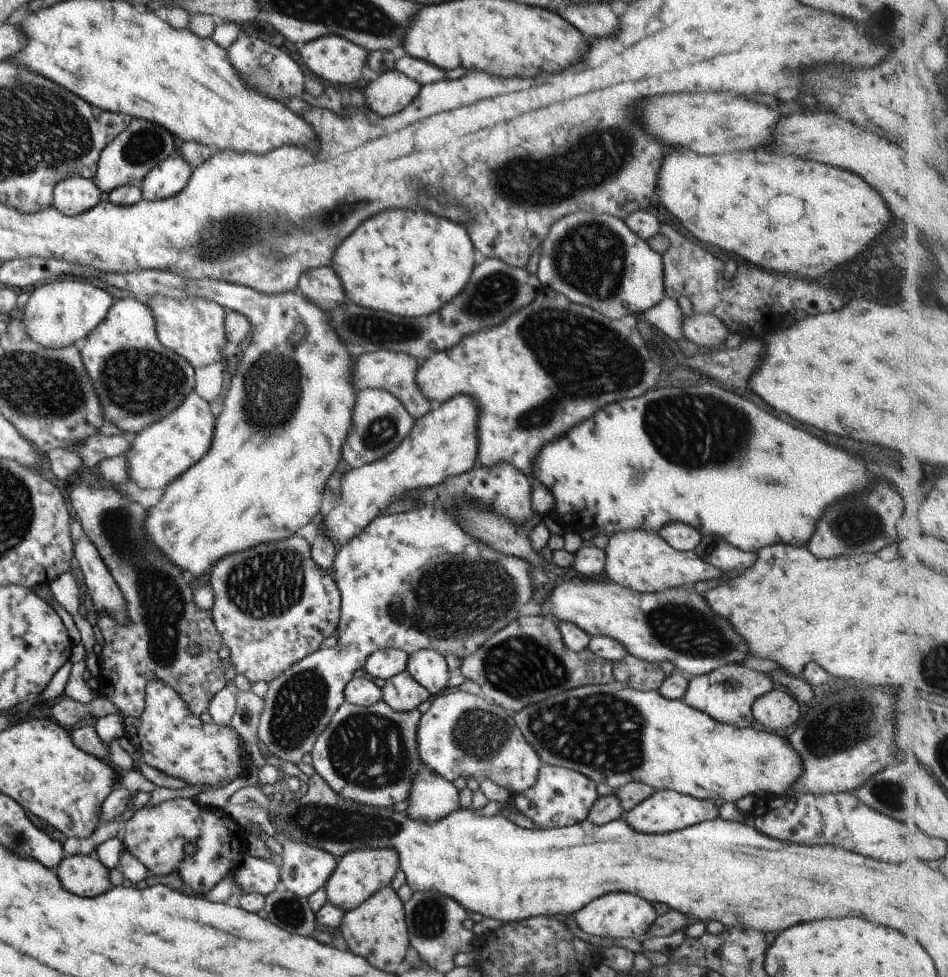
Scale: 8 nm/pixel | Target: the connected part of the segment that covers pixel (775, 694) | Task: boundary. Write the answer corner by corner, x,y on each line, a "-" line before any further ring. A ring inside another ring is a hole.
772,688
751,705
752,718
771,732
785,731
799,718
798,702
781,690

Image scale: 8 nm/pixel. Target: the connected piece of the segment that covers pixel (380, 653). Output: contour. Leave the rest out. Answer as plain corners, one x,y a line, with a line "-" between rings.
386,648
372,652
365,661
364,668
374,679
384,680
406,670
408,654
398,648

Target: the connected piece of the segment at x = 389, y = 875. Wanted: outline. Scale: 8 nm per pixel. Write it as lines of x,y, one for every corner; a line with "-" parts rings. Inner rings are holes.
363,847
350,850
337,859
336,867
324,884
326,900
347,912
380,888
389,886
397,868
399,868
398,856
391,847

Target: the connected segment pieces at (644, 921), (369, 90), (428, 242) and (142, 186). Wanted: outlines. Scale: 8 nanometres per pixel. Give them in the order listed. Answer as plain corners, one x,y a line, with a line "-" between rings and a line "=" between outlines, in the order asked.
613,892
613,894
603,894
601,898
589,902
581,910
573,914
576,925
588,935
601,936
601,938
631,938
636,937
640,940
645,938
645,934
650,924
656,919
655,912
651,904
645,900
625,894
625,892
=
393,69
379,73
373,81
362,83
362,88
367,108
377,116
397,114
419,92
413,80
=
393,208
363,220
341,240
329,267
340,280
345,300
395,316
425,316
467,284
473,268
473,246
459,224
421,210
=
175,152
157,163
137,184
143,200
161,200
177,194
189,178
189,166

